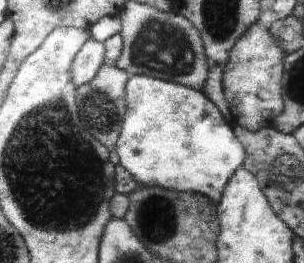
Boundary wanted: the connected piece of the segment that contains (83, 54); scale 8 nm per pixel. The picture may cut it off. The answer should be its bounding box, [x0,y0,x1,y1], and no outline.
[71,39,104,89]

